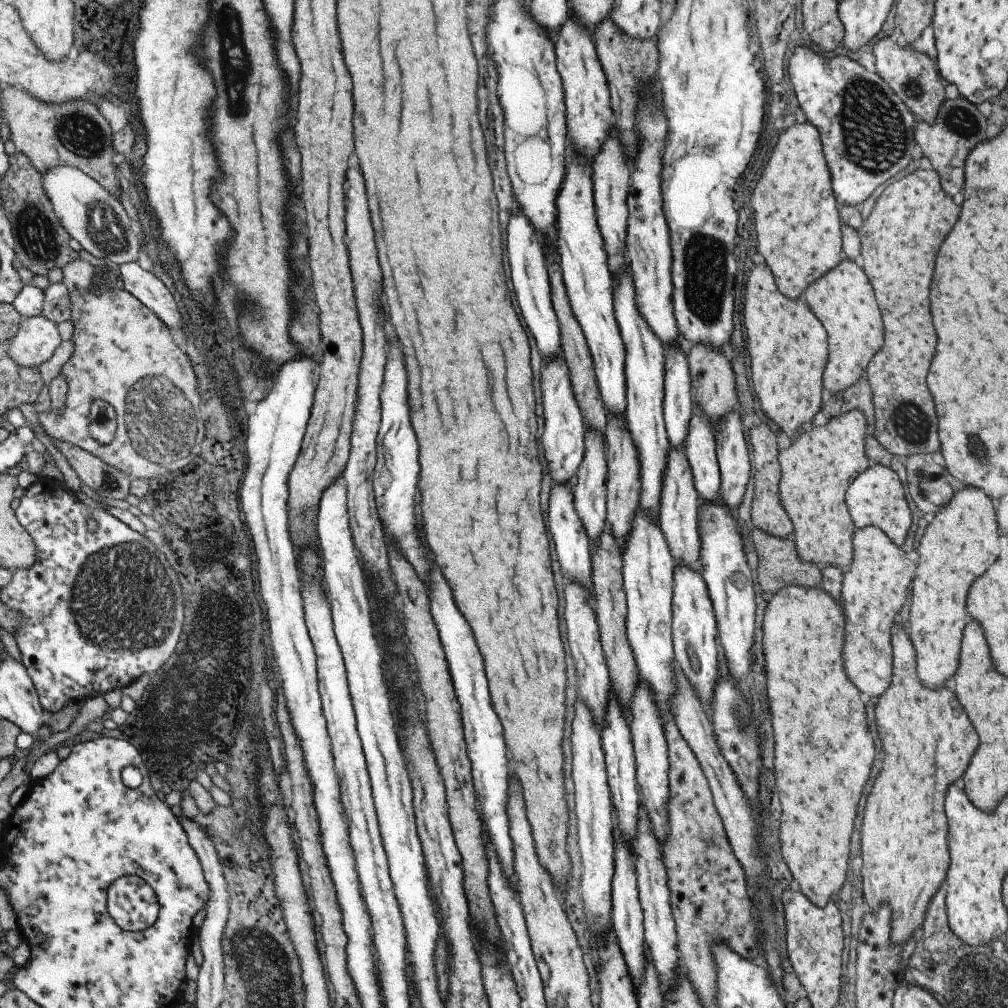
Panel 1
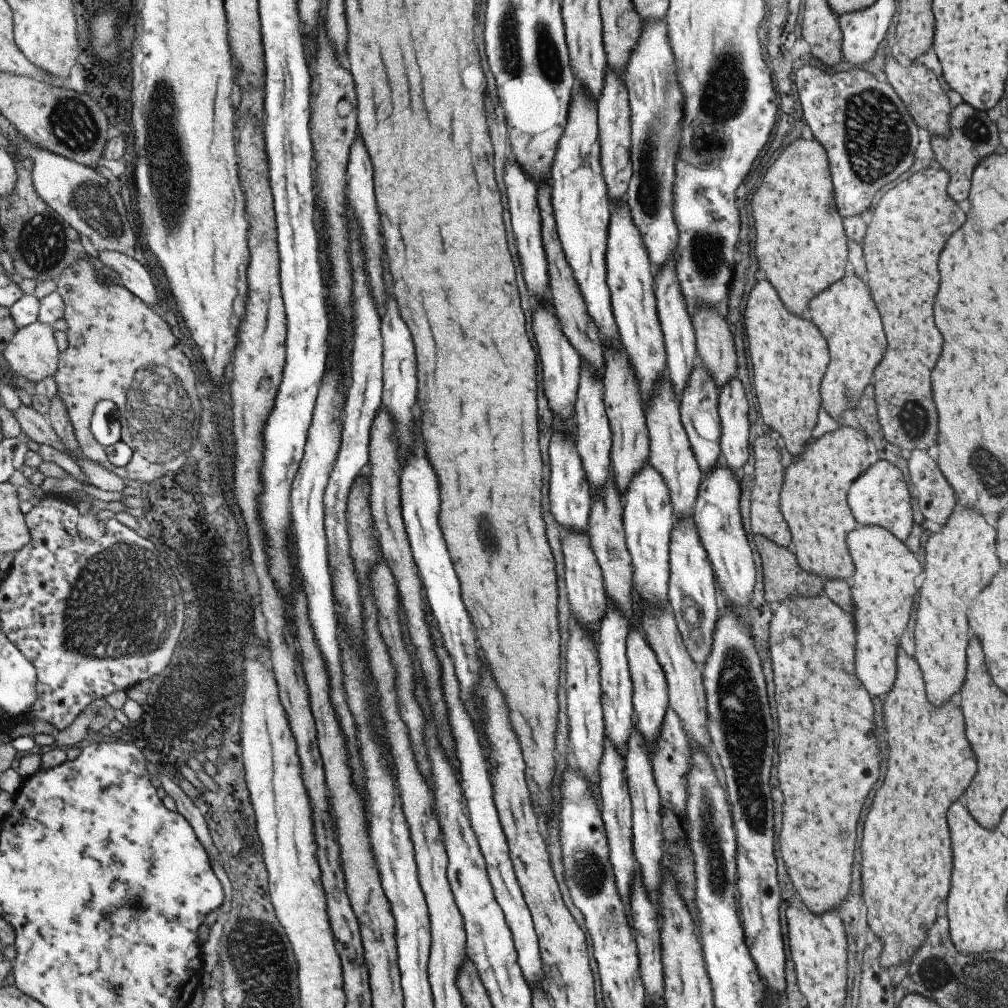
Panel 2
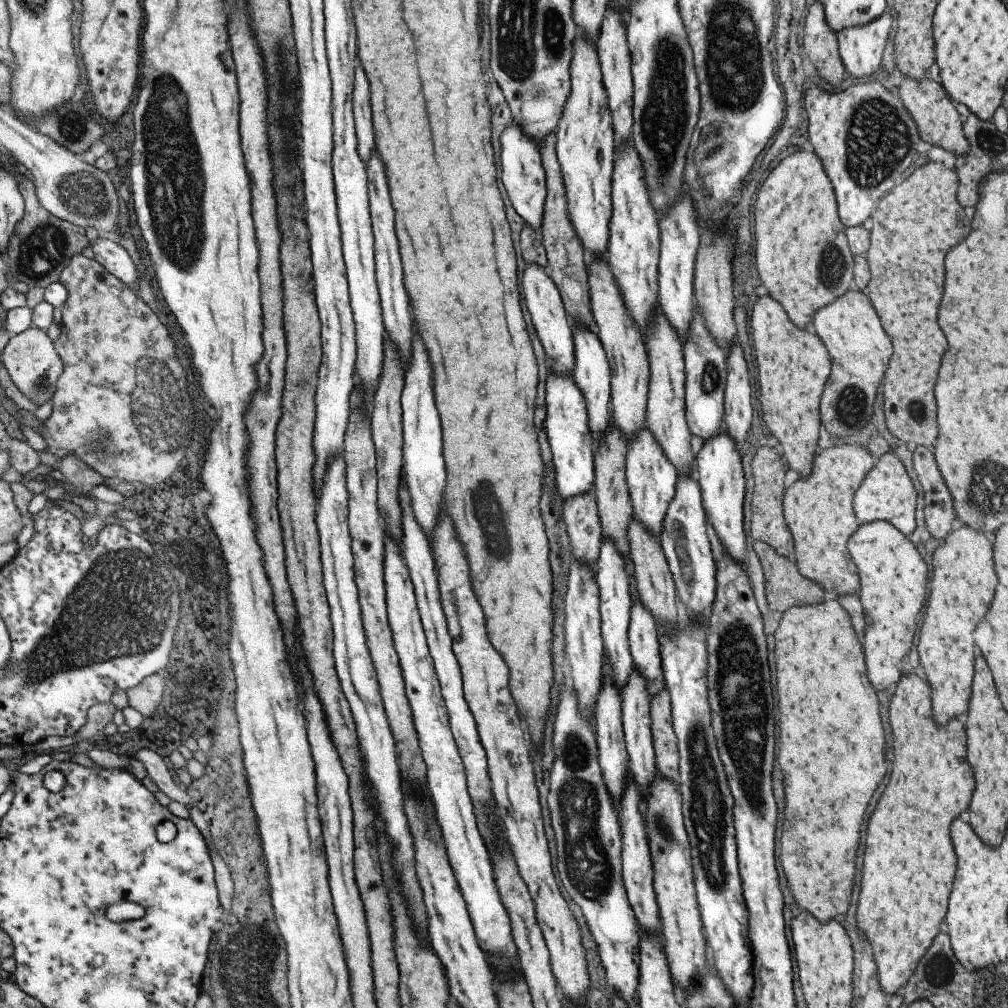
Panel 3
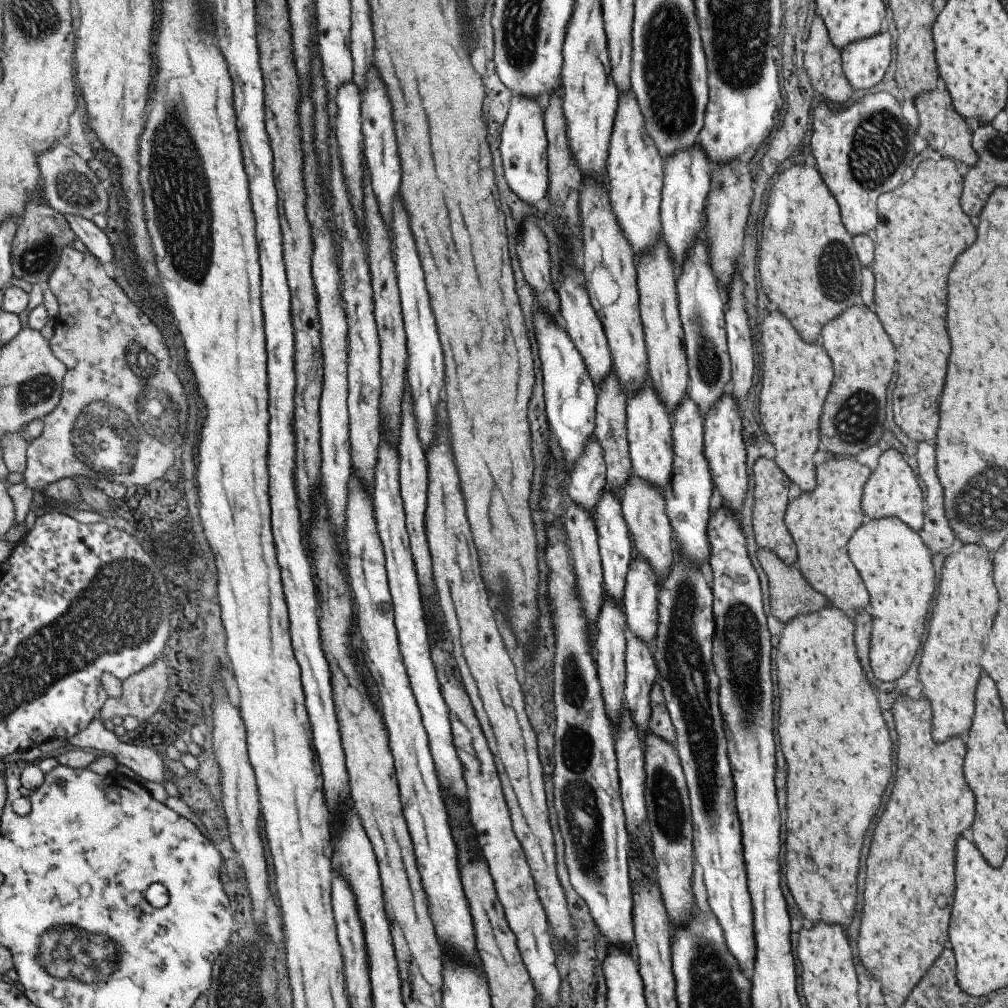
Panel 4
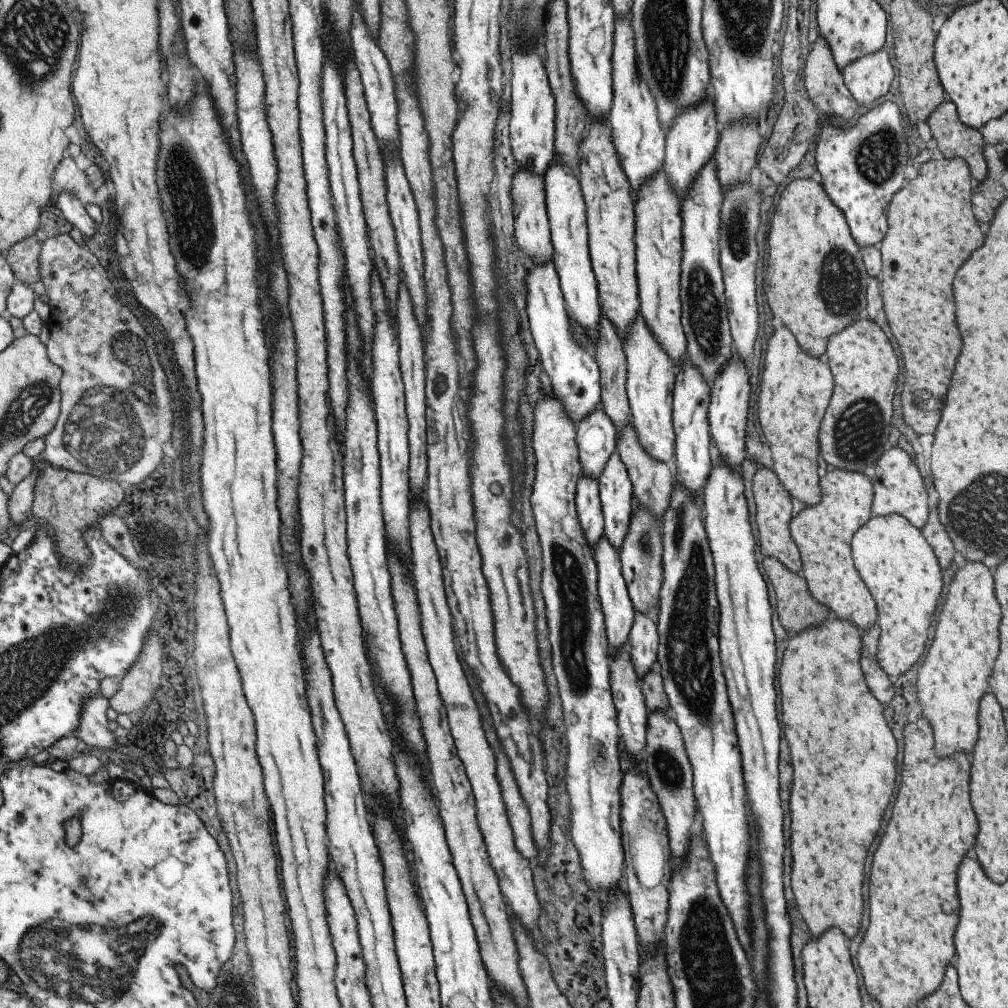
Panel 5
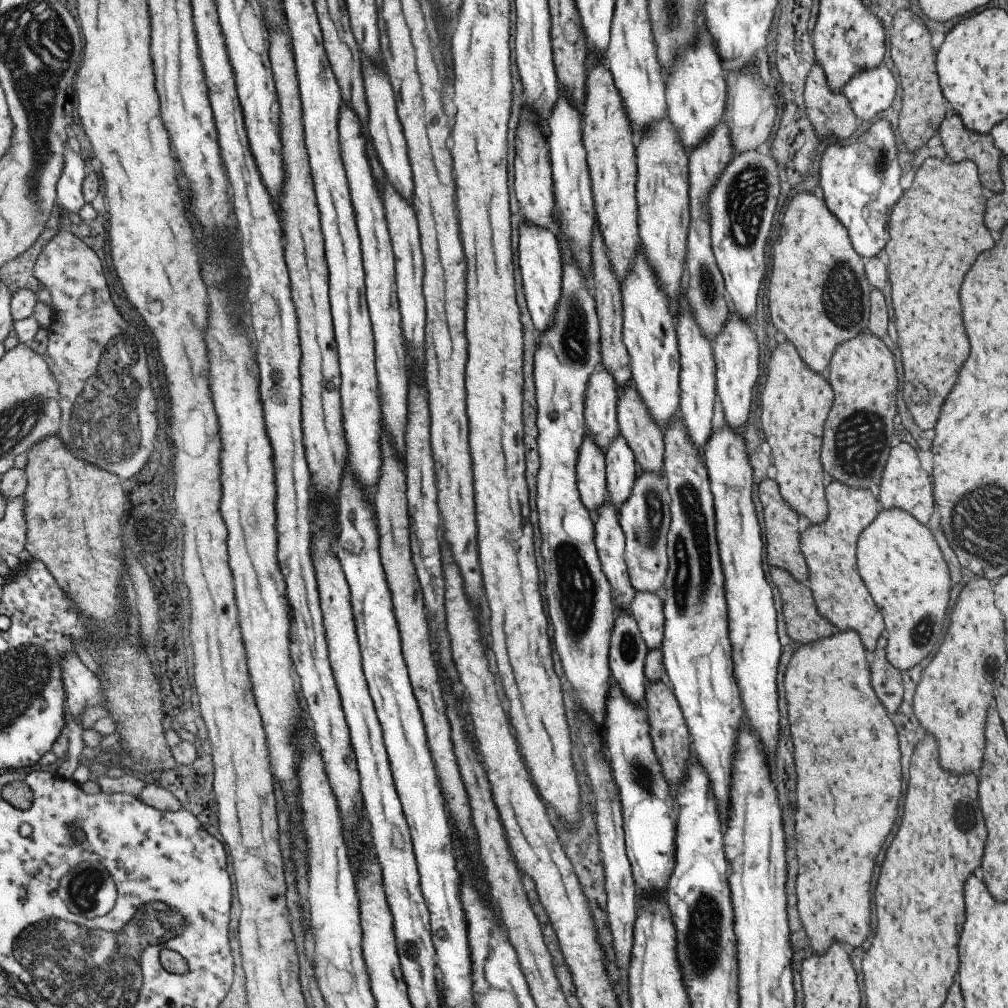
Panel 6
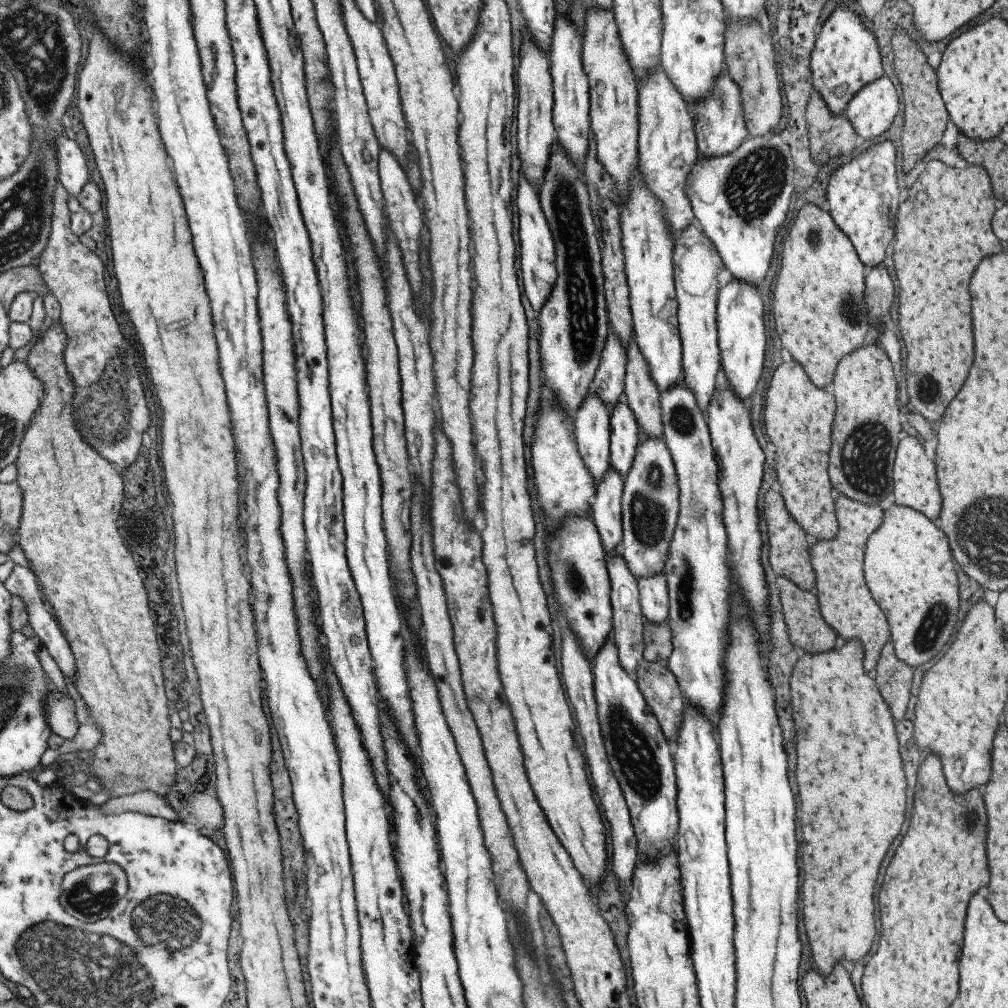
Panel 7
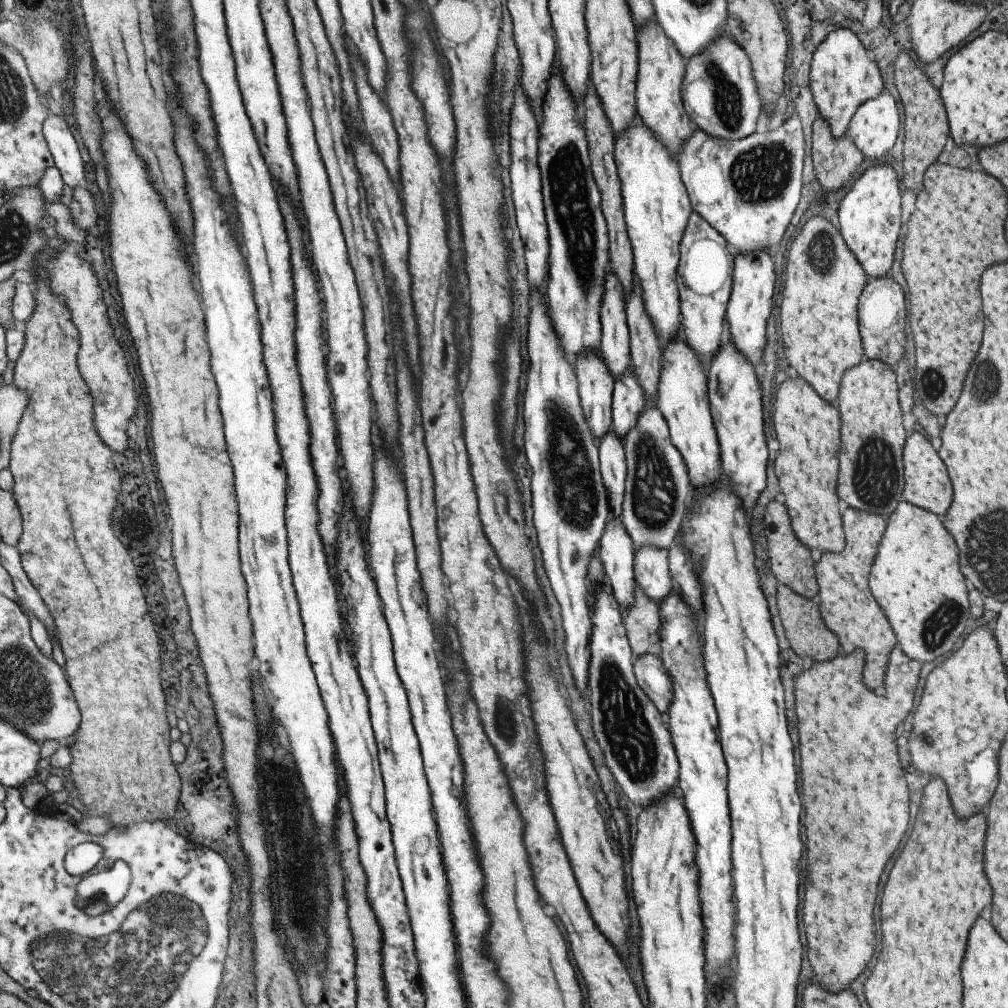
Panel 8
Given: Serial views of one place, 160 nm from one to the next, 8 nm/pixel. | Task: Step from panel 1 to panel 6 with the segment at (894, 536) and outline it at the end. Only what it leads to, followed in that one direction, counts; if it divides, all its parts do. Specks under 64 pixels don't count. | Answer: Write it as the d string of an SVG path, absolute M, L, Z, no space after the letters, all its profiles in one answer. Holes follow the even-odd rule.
M900 442L891 447L881 473L878 489L877 500L883 509L900 508L911 514L917 522L927 526L933 512L932 482L930 476L919 465L917 452L909 444Z

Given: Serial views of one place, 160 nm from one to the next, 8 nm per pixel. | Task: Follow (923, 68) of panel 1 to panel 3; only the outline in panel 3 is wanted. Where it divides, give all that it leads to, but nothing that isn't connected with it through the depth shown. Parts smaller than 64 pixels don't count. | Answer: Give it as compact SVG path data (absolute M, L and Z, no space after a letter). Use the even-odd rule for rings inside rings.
M928 76L920 81L904 78L897 88L900 101L913 119L920 140L940 146L954 155L964 155L969 150L968 142L962 131L963 119L955 111L948 94L940 83L932 81Z

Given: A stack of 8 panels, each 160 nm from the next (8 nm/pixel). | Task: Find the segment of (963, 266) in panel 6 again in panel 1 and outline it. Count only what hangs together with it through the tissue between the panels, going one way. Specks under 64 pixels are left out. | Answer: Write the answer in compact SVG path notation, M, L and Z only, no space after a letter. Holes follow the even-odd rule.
M915 169L891 182L877 197L871 212L856 233L860 240L861 269L874 292L884 326L883 346L872 356L864 372L872 394L874 408L873 436L888 453L897 456L932 454L940 450L936 412L925 386L927 366L935 352L935 330L929 314L929 284L935 252L955 224L959 208L940 187L939 175L932 170Z

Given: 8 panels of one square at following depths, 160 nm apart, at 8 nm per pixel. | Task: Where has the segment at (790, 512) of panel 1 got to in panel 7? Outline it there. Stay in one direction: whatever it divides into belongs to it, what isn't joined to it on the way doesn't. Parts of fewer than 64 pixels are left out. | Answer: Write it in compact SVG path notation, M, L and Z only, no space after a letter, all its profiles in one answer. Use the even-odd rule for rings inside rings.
M839 495L834 503L834 511L838 524L835 538L817 541L809 546L810 565L816 580L813 592L827 626L843 640L857 639L862 644L862 667L867 674L872 675L881 649L890 640L890 634L884 612L881 612L865 584L862 560L866 540L881 524L883 510L877 505L866 505Z

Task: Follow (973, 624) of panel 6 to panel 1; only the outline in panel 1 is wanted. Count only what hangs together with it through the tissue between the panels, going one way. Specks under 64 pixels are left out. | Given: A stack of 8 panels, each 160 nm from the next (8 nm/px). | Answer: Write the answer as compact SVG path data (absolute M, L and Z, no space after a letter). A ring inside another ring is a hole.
M963 487L934 514L926 526L919 547L918 561L910 585L911 604L906 625L914 648L916 676L923 686L937 688L958 667L964 626L970 621L965 612L965 596L971 582L981 576L997 558L999 534L991 500L977 488Z

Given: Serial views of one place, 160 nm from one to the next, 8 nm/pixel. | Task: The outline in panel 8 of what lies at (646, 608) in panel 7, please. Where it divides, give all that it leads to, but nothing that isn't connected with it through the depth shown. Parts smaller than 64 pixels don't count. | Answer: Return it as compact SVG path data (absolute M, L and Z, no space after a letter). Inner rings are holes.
M655 546L639 548L634 552L632 568L634 582L639 584L643 594L655 604L661 604L673 586L667 570L667 549Z

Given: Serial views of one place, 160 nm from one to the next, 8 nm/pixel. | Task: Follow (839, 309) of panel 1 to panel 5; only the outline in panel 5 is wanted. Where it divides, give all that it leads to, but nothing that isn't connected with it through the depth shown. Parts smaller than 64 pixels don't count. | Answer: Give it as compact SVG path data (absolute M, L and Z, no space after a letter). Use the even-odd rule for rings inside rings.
M868 318L831 335L825 356L833 374L833 396L818 428L818 453L833 469L861 473L889 447L891 398L897 386L897 358L885 334Z

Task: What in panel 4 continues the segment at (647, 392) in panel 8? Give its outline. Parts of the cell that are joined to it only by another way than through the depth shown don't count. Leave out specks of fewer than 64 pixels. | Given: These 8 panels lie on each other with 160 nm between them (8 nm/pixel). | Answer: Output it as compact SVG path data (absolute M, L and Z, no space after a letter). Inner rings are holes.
M630 474L628 479L624 482L624 487L619 490L619 497L623 520L626 522L630 534L633 552L637 555L643 555L645 560L648 560L649 566L656 572L658 582L661 584L671 566L672 552L674 549L672 528L667 518L662 490L649 484L649 481L643 480L637 475Z

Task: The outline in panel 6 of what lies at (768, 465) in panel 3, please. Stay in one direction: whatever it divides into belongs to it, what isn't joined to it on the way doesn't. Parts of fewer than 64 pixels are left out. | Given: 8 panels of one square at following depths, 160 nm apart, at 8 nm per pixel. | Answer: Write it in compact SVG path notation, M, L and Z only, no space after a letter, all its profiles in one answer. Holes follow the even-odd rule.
M765 478L758 486L758 497L761 503L761 512L764 516L765 528L765 558L770 567L787 571L797 582L807 583L808 568L800 551L800 533L797 530L798 514L787 506L781 498L777 483Z

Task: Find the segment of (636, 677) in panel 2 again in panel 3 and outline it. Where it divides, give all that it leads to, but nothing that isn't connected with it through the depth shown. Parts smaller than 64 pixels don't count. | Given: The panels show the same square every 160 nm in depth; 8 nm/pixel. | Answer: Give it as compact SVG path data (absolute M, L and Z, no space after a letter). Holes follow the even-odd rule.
M640 602L630 606L628 618L628 649L635 667L651 682L650 698L664 688L658 643L657 622Z

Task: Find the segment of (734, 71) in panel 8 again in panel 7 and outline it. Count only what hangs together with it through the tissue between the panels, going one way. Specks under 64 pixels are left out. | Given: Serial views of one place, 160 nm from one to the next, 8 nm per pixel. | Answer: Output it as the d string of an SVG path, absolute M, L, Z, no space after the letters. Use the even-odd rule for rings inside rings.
M723 68L721 73L713 79L709 92L699 102L689 103L687 109L694 124L699 157L716 157L729 154L749 136L744 123L740 88L727 74L727 68Z

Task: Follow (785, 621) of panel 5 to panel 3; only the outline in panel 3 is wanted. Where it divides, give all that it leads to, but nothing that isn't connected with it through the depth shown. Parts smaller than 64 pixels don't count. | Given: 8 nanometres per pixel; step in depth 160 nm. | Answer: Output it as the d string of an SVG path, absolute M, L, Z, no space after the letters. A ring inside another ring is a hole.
M753 541L752 548L758 556L764 574L766 603L771 612L783 612L789 607L814 605L828 597L828 593L812 580L800 575L792 558L779 556L767 543Z

